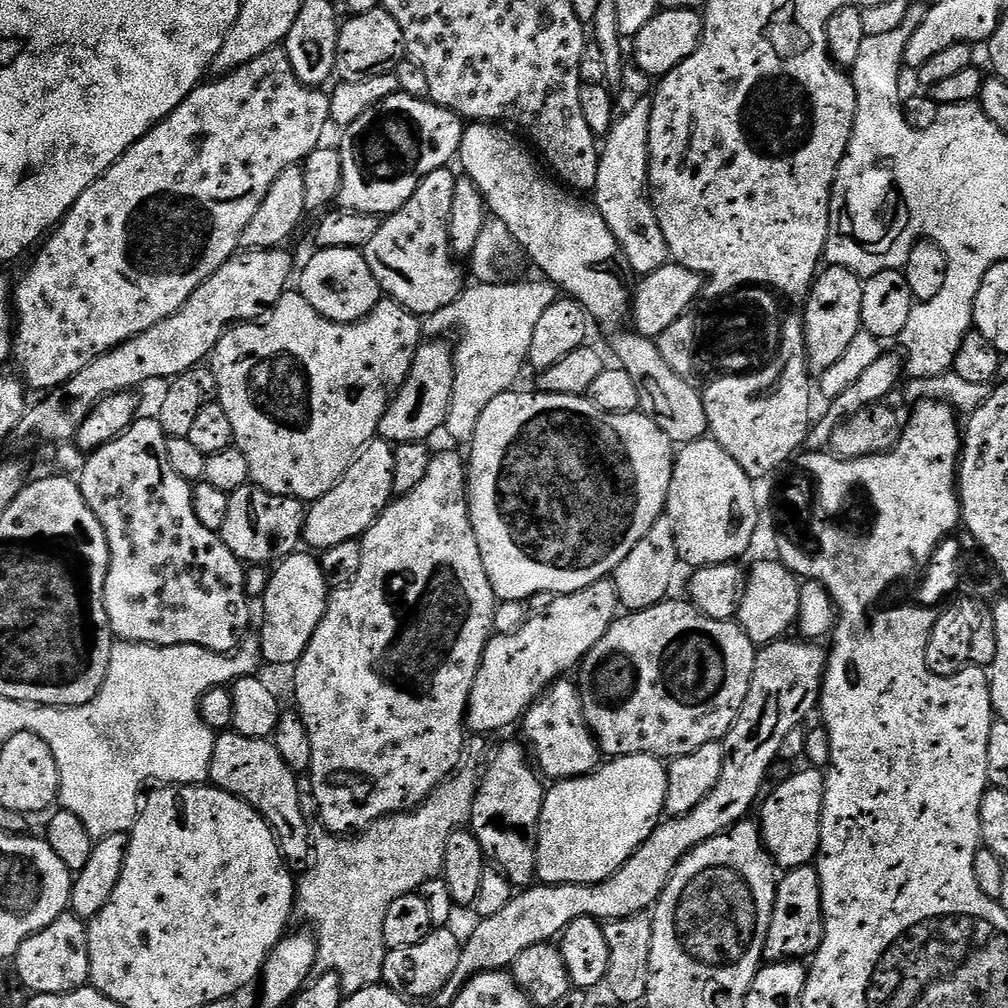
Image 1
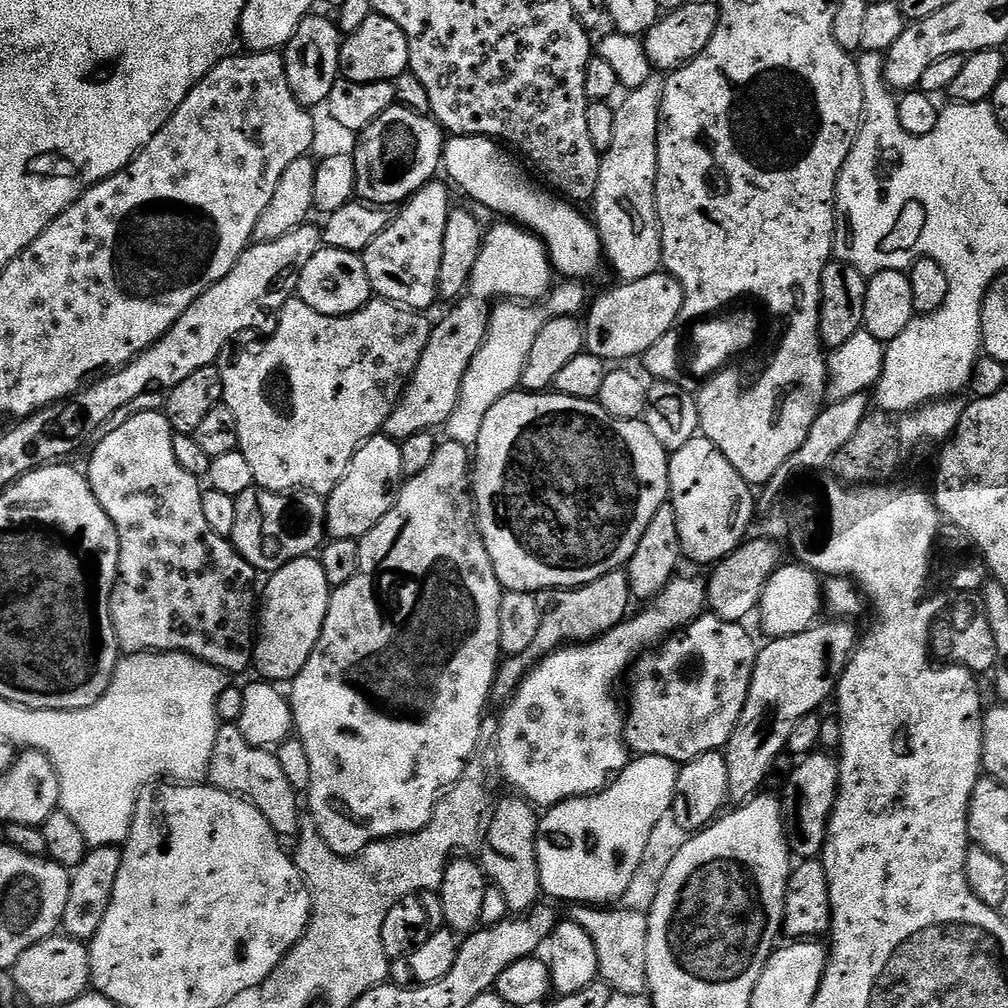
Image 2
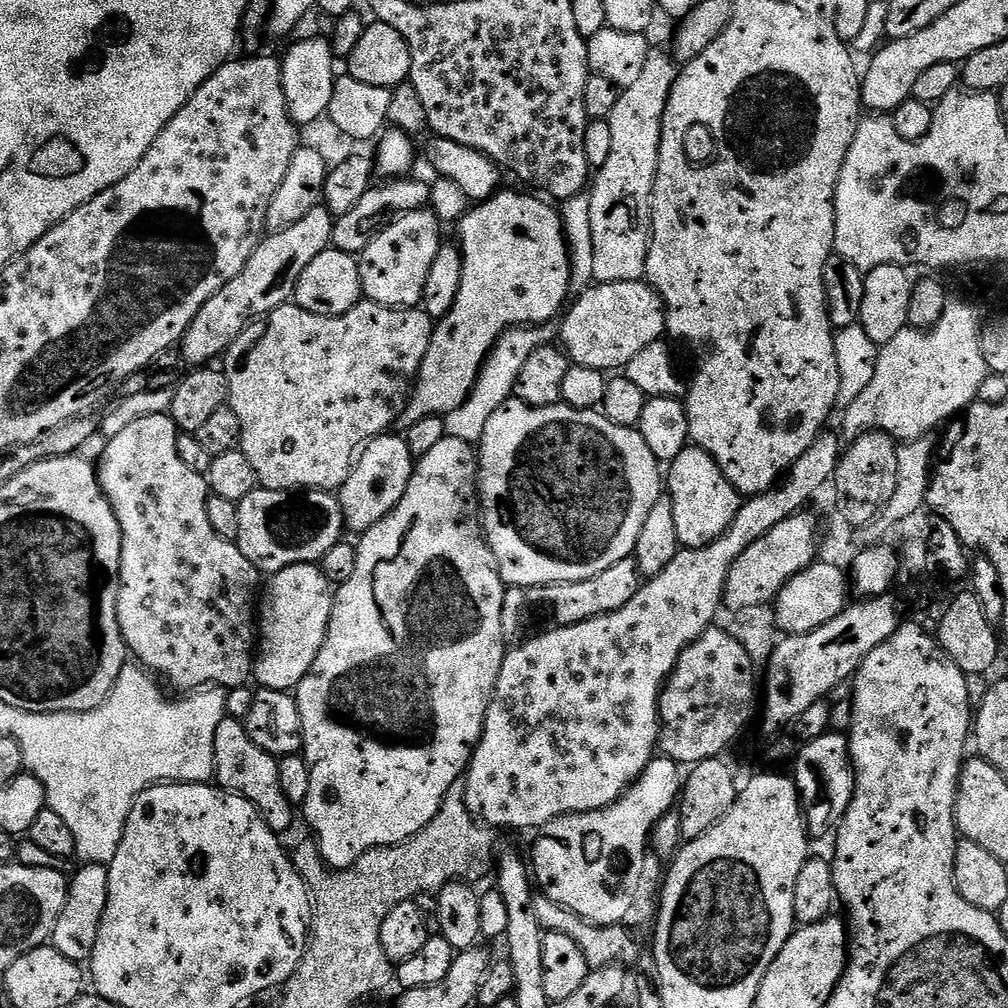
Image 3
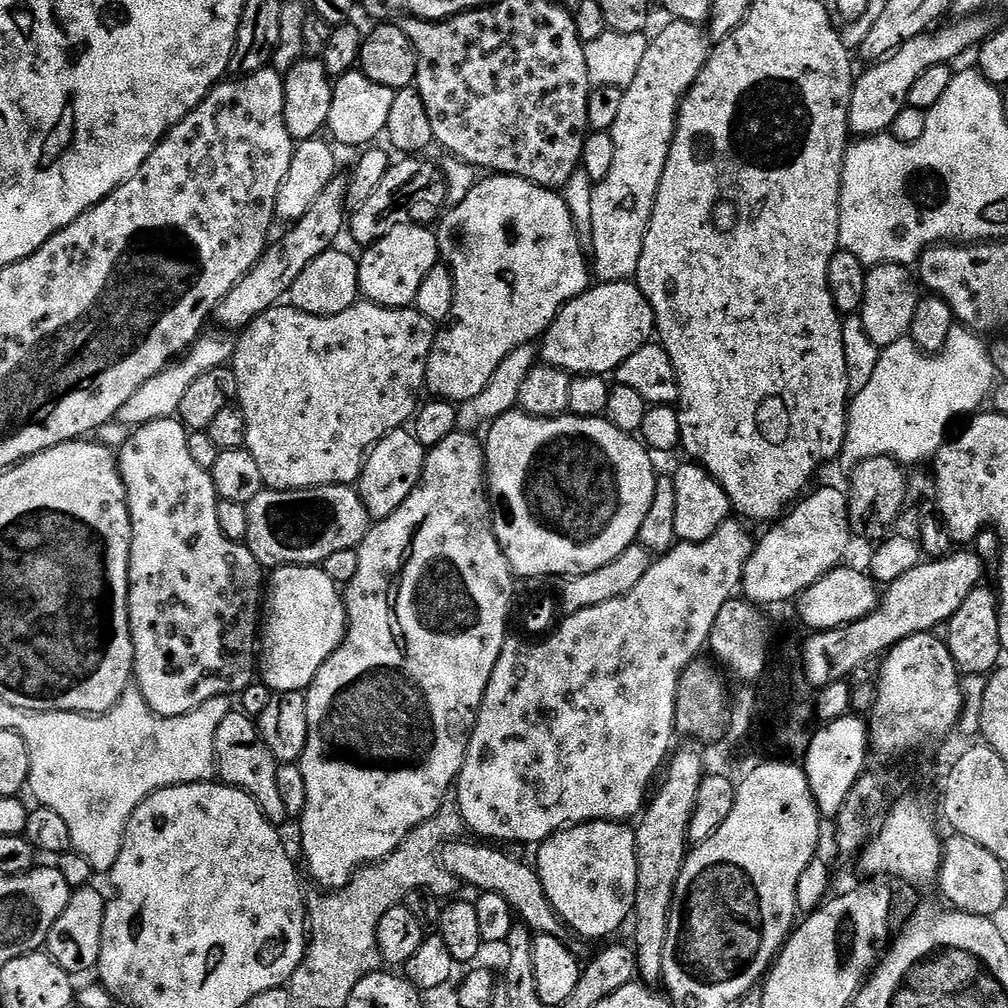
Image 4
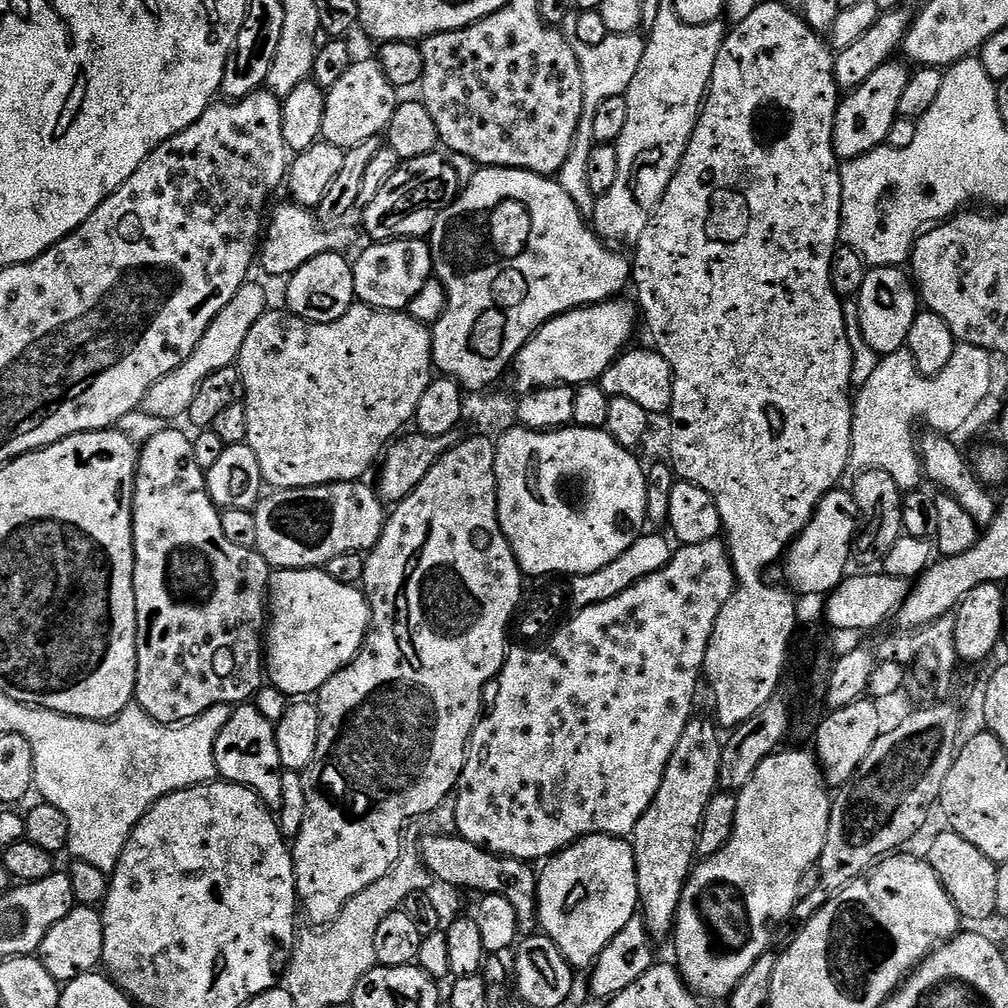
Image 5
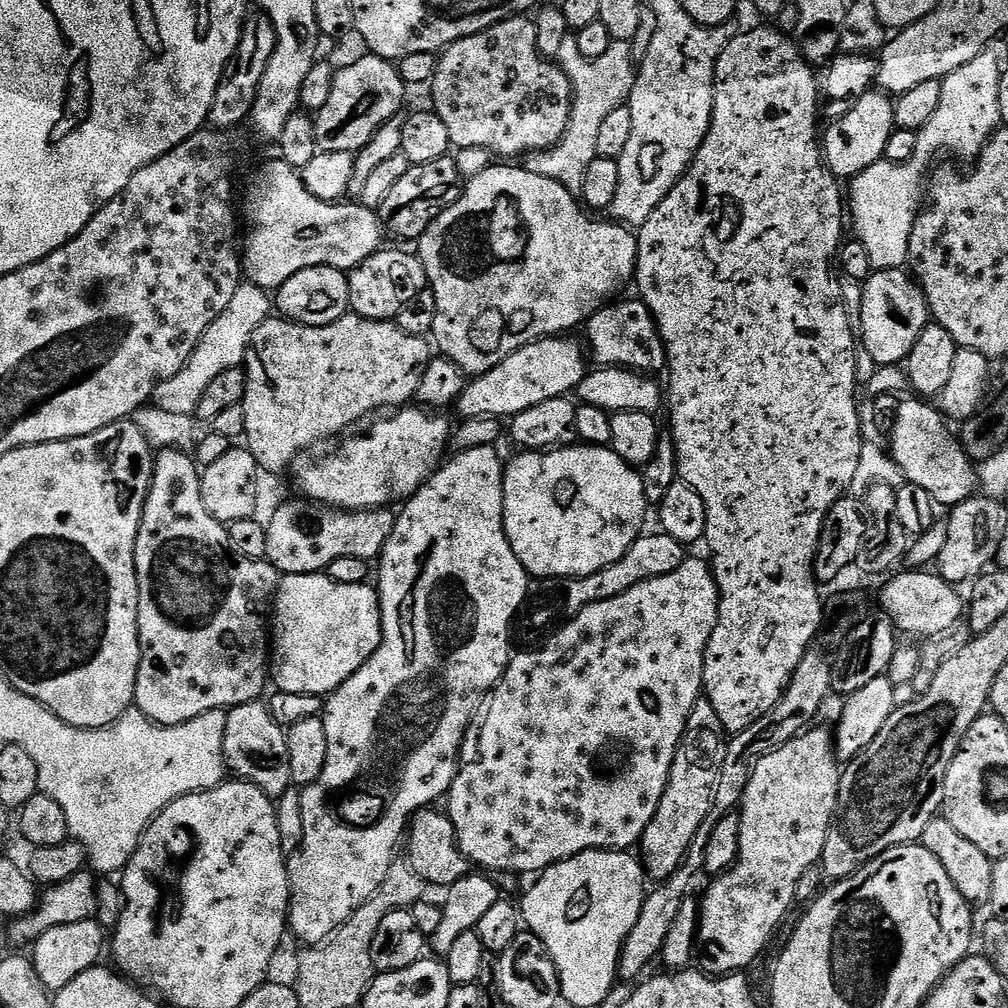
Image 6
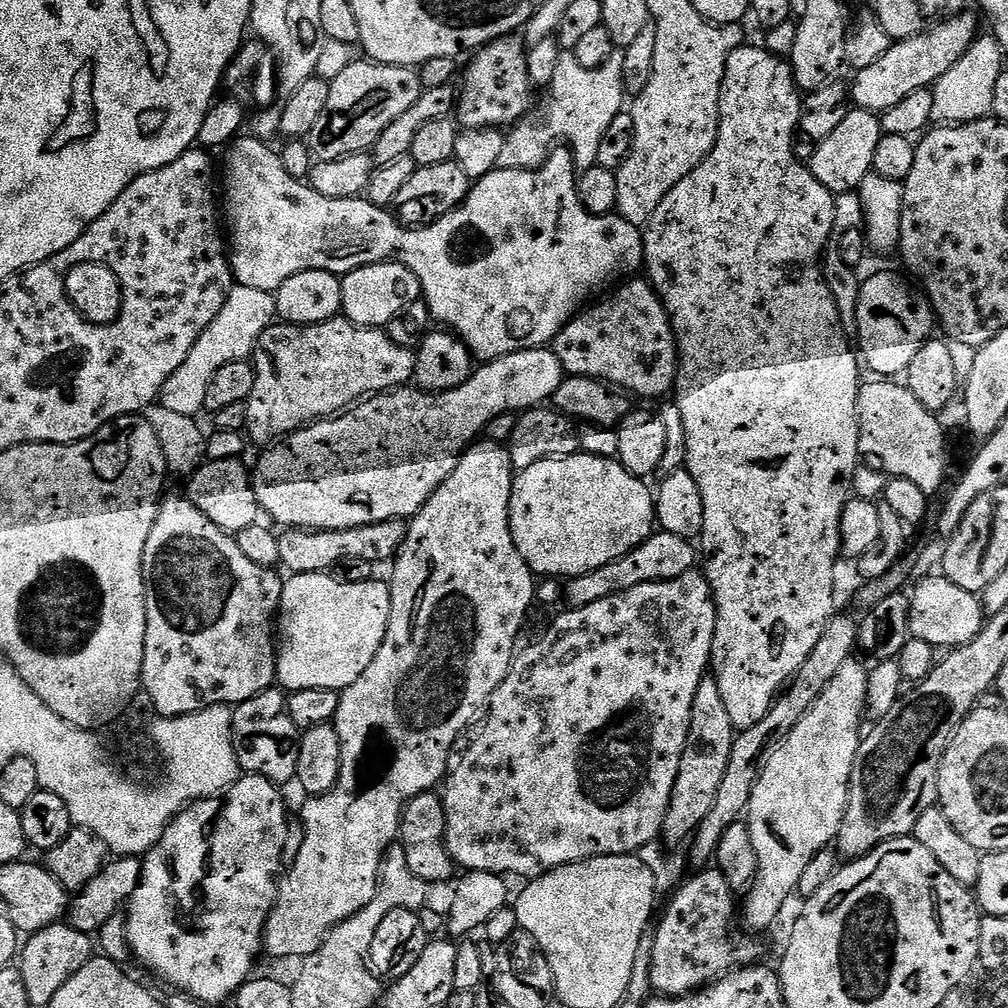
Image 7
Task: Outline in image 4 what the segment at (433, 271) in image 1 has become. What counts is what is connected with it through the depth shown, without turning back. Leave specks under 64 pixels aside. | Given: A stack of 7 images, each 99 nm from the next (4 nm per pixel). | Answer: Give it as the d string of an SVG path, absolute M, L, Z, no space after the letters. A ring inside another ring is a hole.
M403 224L394 226L378 242L367 245L359 253L358 282L365 301L380 304L383 308L407 308L415 305L418 286L422 278L434 270L441 259L440 247L435 231L422 224Z

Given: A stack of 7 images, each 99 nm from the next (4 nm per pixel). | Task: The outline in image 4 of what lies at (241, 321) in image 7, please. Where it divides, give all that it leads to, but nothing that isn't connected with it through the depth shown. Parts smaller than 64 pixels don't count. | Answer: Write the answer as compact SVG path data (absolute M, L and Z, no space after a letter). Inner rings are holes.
M220 334L224 336L208 336L201 335L200 339L183 353L175 362L162 369L158 374L154 374L154 378L149 378L143 386L138 386L137 392L126 402L126 406L122 406L118 420L131 426L139 426L141 424L149 424L150 422L158 422L159 420L173 419L179 413L182 406L182 397L186 395L186 389L194 383L194 378L198 378L202 374L206 374L215 368L225 367L236 354L236 340L231 335Z

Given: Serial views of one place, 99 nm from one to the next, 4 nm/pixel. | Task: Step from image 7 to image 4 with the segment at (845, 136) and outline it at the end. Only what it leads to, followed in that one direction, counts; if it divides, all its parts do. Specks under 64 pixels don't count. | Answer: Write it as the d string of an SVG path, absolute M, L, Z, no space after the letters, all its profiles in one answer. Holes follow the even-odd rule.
M984 14L966 16L957 19L957 24L945 23L945 28L937 27L929 30L923 36L910 38L902 46L898 46L896 52L891 52L884 60L877 60L864 73L855 77L852 85L852 97L850 98L850 110L848 111L848 127L851 135L856 138L865 136L879 136L887 133L892 127L894 118L902 114L902 110L908 107L908 95L914 86L914 82L930 66L939 64L951 65L952 60L959 58L963 52L975 49L984 43L994 31L994 24L988 21Z

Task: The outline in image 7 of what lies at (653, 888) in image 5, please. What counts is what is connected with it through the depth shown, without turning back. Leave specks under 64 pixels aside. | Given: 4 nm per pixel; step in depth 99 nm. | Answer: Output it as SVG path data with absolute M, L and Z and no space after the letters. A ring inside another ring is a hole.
M705 674L702 682L698 682L698 690L694 693L694 706L690 706L690 734L686 738L686 750L682 750L682 762L678 766L678 778L674 782L674 790L664 819L663 839L668 839L672 846L689 839L698 828L706 814L709 814L714 800L718 798L718 786L722 786L722 778L726 774L726 766L730 762L730 750L734 739L734 729L730 722L730 714L726 714L726 706L718 694L718 682L715 676Z

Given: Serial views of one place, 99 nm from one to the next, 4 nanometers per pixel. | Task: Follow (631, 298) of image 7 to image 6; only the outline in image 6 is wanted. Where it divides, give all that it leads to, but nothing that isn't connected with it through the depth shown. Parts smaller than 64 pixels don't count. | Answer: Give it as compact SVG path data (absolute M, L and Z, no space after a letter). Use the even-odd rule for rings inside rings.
M639 298L619 300L605 304L587 320L586 348L590 356L592 351L592 356L596 359L595 363L600 366L632 368L635 372L649 374L663 373L668 363L668 355L658 326L652 317L652 311Z

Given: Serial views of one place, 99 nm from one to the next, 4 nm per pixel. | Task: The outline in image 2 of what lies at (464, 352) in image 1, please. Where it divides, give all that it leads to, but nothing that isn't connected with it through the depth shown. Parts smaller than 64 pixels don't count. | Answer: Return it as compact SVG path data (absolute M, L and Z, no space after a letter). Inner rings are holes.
M568 278L560 283L553 287L542 303L500 302L491 309L484 341L478 352L474 354L462 378L458 406L454 406L454 414L450 414L448 419L447 439L459 444L475 446L478 442L478 434L482 434L482 422L486 422L486 414L490 414L494 402L506 398L520 388L522 370L530 358L534 338L538 338L538 330L542 330L542 326L546 326L546 322L554 318L579 317L585 311L584 288L580 285L583 283L576 278Z

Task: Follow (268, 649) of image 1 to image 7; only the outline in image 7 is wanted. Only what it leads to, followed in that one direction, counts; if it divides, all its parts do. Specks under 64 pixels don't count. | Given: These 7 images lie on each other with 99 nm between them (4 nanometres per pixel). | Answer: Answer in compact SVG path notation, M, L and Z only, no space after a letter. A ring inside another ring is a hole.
M302 572L292 574L284 580L278 609L278 647L276 649L276 679L281 689L288 692L298 690L334 690L349 688L374 662L374 654L386 638L390 622L392 590L379 578L353 584L339 584L328 572Z

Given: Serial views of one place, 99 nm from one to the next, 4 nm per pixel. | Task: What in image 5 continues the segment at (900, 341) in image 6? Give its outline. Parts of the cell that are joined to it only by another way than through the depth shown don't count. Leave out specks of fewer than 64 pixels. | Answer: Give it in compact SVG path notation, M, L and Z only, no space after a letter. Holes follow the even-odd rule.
M903 267L872 268L866 282L862 282L858 303L861 333L877 357L901 351L907 345L910 326L914 326L918 311L918 293Z

